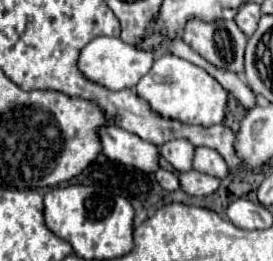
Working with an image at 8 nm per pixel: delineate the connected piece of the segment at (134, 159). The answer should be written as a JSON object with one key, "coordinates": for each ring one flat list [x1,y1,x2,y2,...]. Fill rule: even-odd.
{"coordinates":[[103,125,97,131,103,153,111,159,111,161,119,161,125,165,131,165,135,169,141,169,145,173,153,173,157,171,159,163,159,149,147,141,143,141,141,137,115,127,115,125]]}

